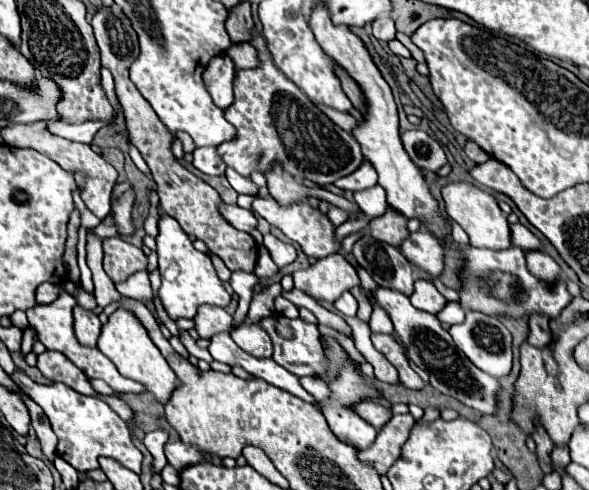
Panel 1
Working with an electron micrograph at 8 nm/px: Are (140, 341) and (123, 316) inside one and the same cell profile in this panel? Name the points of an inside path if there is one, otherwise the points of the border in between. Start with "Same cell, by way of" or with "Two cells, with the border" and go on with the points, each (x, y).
Same cell, by way of (123, 333)

